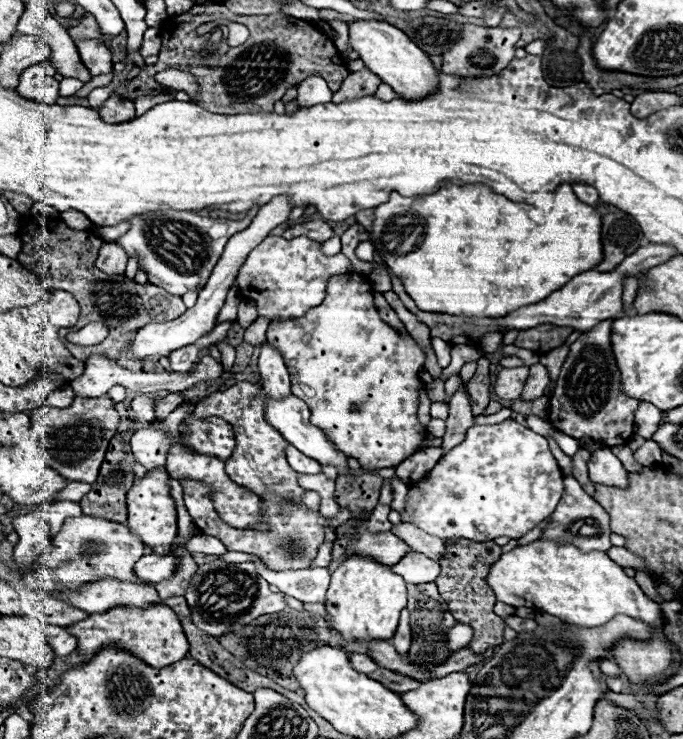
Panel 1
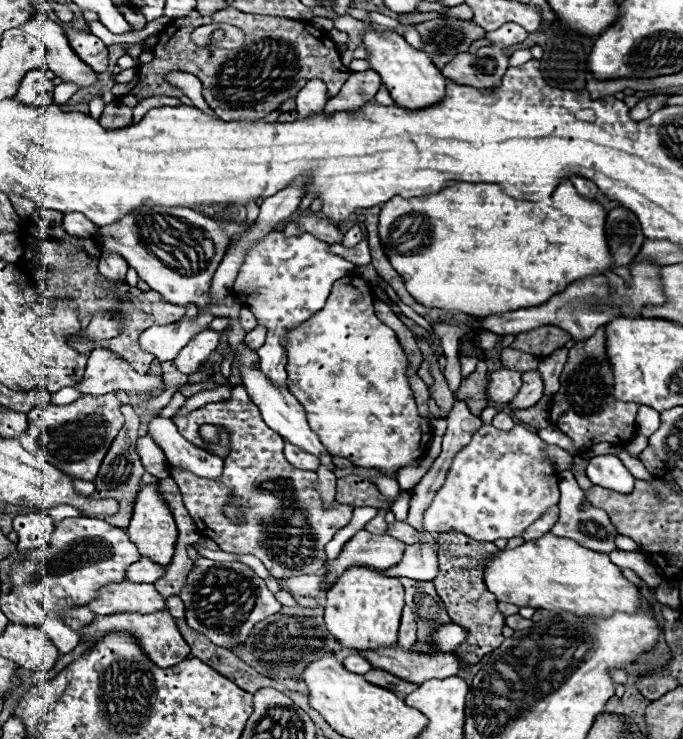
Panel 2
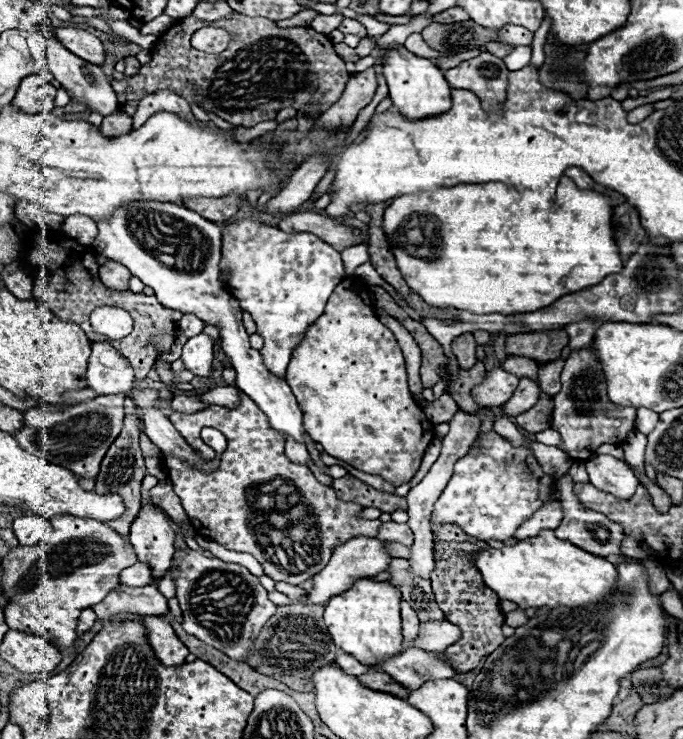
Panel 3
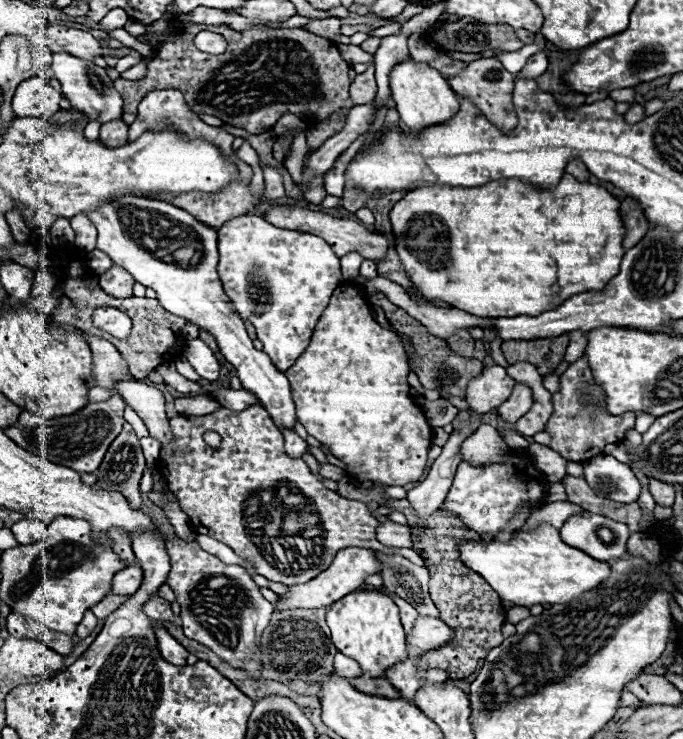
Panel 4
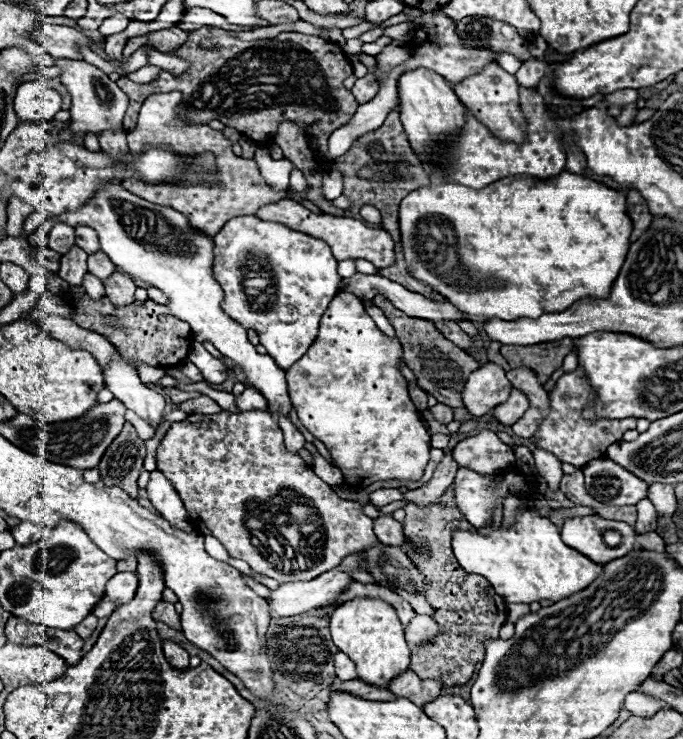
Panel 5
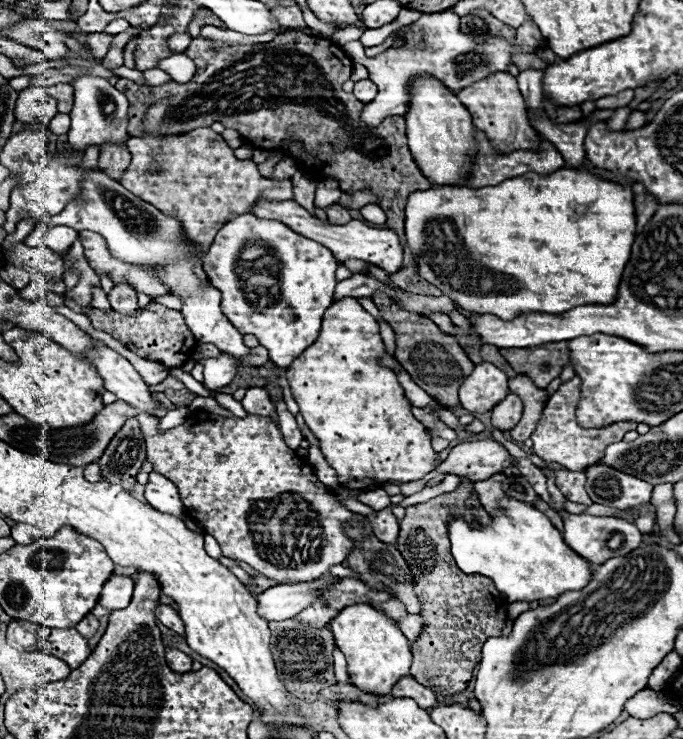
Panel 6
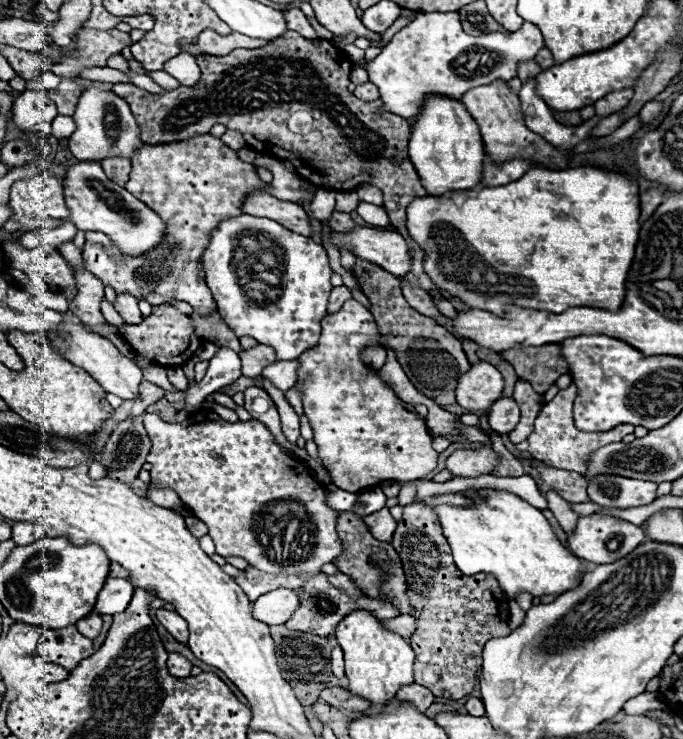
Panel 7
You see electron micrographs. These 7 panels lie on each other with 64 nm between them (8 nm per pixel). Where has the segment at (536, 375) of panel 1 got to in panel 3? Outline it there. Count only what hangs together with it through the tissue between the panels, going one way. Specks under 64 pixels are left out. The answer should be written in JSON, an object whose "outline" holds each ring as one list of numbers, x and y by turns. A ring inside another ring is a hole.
{"outline":[[520,380,512,400,508,400,504,406,502,406,502,412,510,418,514,418,516,414,520,412,526,412,528,408,532,408,532,404,536,404,538,400,538,384,534,380]]}

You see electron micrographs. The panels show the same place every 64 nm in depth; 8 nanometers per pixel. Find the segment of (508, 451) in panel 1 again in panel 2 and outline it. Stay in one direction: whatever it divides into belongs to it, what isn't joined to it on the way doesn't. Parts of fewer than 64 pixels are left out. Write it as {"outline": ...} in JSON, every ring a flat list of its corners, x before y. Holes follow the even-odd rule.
{"outline":[[520,424,510,432,482,426,472,436,472,442,454,456,444,486,424,512,424,528,428,532,456,530,482,542,522,536,522,532,540,518,546,508,556,506,560,498,558,474,548,464,542,452,544,446,536,432]]}

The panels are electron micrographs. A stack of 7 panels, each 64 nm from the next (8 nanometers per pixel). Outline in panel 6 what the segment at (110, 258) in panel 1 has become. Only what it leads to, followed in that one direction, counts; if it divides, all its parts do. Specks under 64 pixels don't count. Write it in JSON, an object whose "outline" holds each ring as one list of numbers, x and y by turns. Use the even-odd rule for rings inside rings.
{"outline":[[128,284,114,286,112,292,108,294,108,300,110,300,110,304,112,304,112,308,116,312,128,312,132,316,132,312,138,310,138,306,136,306,136,292]]}

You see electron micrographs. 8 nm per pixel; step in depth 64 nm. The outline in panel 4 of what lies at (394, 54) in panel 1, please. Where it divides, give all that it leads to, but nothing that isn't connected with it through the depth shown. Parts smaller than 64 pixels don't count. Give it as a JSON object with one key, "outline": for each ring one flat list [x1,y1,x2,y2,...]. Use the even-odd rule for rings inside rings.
{"outline":[[412,58,394,66,390,74,390,88,396,102,396,110,400,112,400,118,410,132,422,132,428,126,446,124,456,114,456,110,460,110,456,94,450,88,448,80,438,70,430,68,424,62,414,62]]}

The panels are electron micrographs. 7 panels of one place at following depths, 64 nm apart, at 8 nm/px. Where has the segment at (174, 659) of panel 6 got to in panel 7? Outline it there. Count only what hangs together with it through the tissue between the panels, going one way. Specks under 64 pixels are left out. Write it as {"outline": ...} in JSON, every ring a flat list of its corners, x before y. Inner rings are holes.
{"outline":[[172,652,168,656,168,670,170,670,172,676,176,676,176,678,188,678,190,676,190,668,192,668,192,664,184,656,180,656,176,652]]}

